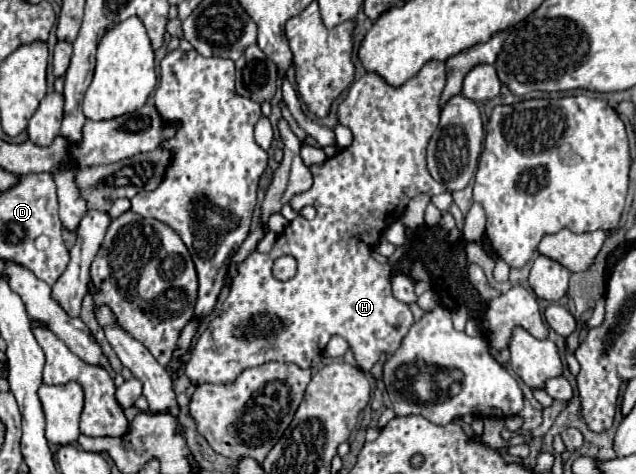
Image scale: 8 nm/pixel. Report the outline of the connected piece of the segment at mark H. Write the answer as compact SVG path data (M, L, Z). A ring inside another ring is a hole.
M429 61L429 63L425 63L425 67L423 67L415 77L411 77L405 85L401 85L401 87L391 87L391 85L387 85L381 77L371 75L371 73L363 75L361 79L357 79L357 81L351 85L351 89L347 91L345 101L339 103L337 121L339 121L341 125L345 125L345 127L351 129L351 133L353 133L353 143L351 143L347 149L341 149L339 153L335 153L333 157L329 157L327 161L323 161L321 165L311 165L311 167L309 167L311 173L313 173L313 185L311 185L311 189L305 191L305 193L299 193L297 197L293 197L293 201L289 201L291 207L293 207L295 211L299 211L299 209L305 207L305 205L313 205L315 211L317 211L315 219L309 221L309 219L305 219L305 217L299 215L299 217L293 219L293 221L285 227L285 231L277 237L277 241L275 241L275 245L273 245L273 249L271 249L269 253L263 255L263 253L257 253L257 251L255 251L253 255L249 255L249 257L243 261L243 265L239 267L237 277L231 281L231 289L229 289L227 299L225 299L223 305L221 305L221 313L219 313L215 319L211 319L211 321L207 323L207 327L203 329L203 333L197 337L197 341L195 341L195 345L193 345L191 357L189 357L187 365L185 365L185 375L191 379L191 383L231 383L243 369L257 367L257 365L263 365L263 363L269 363L269 361L297 363L299 367L307 369L307 367L311 365L313 357L319 355L319 353L327 347L327 343L329 343L329 339L331 339L333 335L339 335L339 337L347 339L351 351L355 353L357 365L359 365L363 371L369 371L369 369L381 359L381 355L393 355L393 353L401 347L401 341L405 339L405 333L409 333L409 329L411 329L411 325L415 323L415 319L413 319L411 307L405 305L403 301L397 301L397 299L393 297L393 293L391 293L391 265L389 265L389 263L379 263L379 261L375 261L371 253L373 253L375 245L379 243L381 233L383 233L397 217L403 215L403 211L405 211L407 203L411 201L411 197L421 195L421 193L427 193L427 195L433 197L433 195L439 195L439 193L445 193L445 191L447 191L445 185L437 183L437 181L429 175L427 165L425 165L425 149L427 149L427 143L429 143L429 139L431 139L431 135L433 135L433 129L439 125L439 99L441 99L443 87L445 87L445 63L441 63L441 61ZM281 255L291 255L291 257L297 259L297 273L295 273L295 277L291 277L291 279L287 279L287 281L279 281L279 279L273 275L273 263L275 263Z

